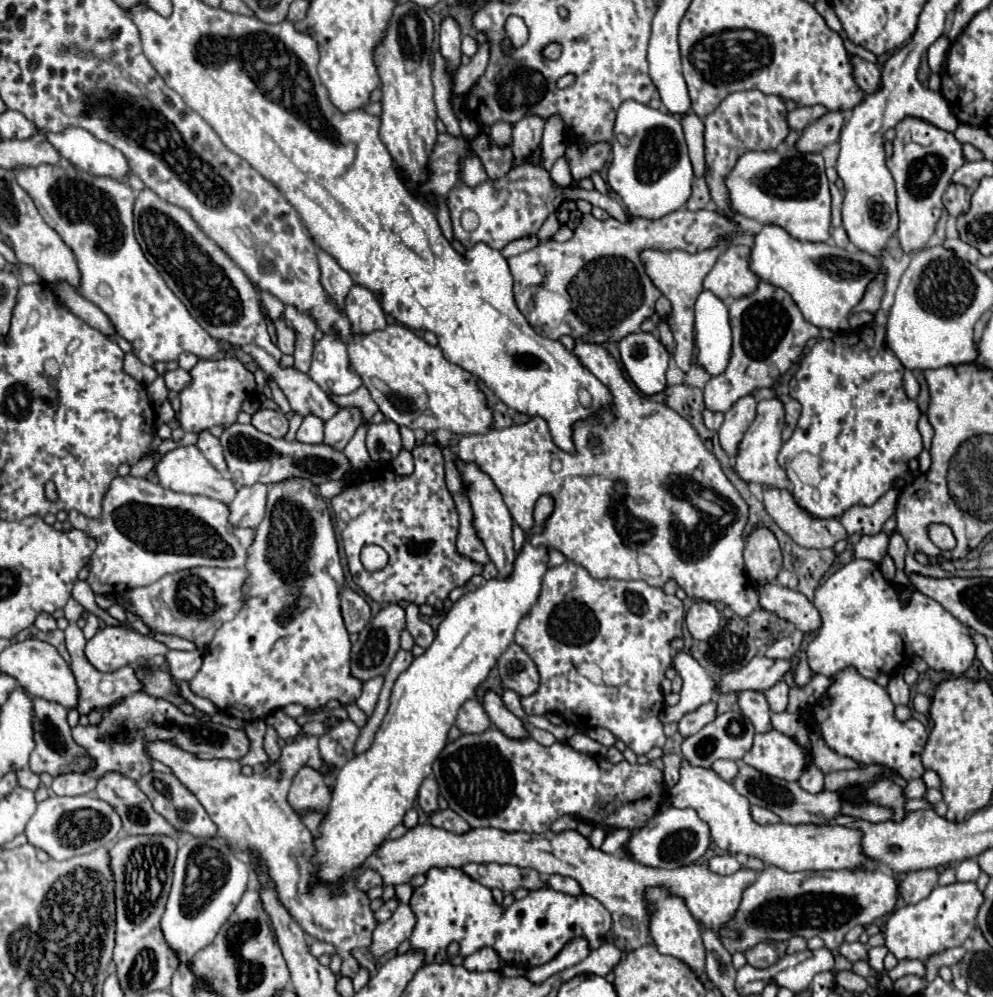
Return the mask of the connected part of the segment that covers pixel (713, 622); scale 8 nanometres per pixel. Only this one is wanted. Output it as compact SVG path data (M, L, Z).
M694 601L694 605L686 613L686 625L694 639L708 639L712 637L720 627L720 611L710 601Z

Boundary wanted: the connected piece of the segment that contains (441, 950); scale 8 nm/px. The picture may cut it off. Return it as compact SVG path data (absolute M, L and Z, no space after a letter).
M434 867L428 871L426 883L416 887L410 907L418 919L410 943L412 949L422 949L426 953L426 963L448 961L446 947L456 941L460 945L460 955L464 957L490 945L508 965L512 962L522 967L538 967L552 961L574 937L586 937L592 949L596 949L604 943L604 937L612 927L612 917L600 901L590 895L572 897L550 887L530 891L524 899L514 901L506 911L502 911L494 903L488 887L454 867L446 867L444 871Z

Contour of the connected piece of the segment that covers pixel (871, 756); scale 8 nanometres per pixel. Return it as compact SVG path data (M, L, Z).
M844 669L834 675L834 683L822 701L812 707L812 721L822 727L824 741L838 755L850 757L860 765L882 763L896 769L908 781L922 777L924 773L920 755L928 739L926 727L916 719L904 723L896 721L894 703L890 701L886 689L876 681L858 675L856 669Z

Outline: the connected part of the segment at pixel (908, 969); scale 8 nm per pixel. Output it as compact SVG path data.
M904 961L904 963L898 963L894 969L890 969L890 971L886 971L888 973L888 977L892 979L892 981L896 981L896 979L900 979L900 977L906 977L906 975L918 975L918 977L924 977L924 963L920 963L920 961Z

